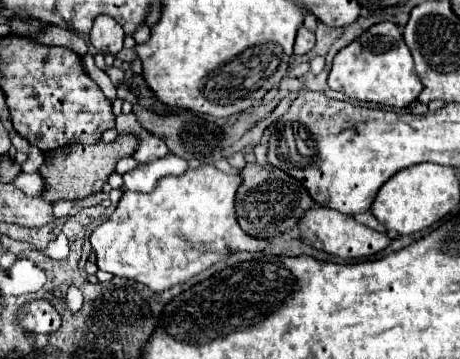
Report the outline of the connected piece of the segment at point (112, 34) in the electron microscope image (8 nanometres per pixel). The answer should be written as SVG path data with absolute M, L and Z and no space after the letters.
M97 16L89 32L89 40L101 52L117 54L123 48L123 28L111 16Z

